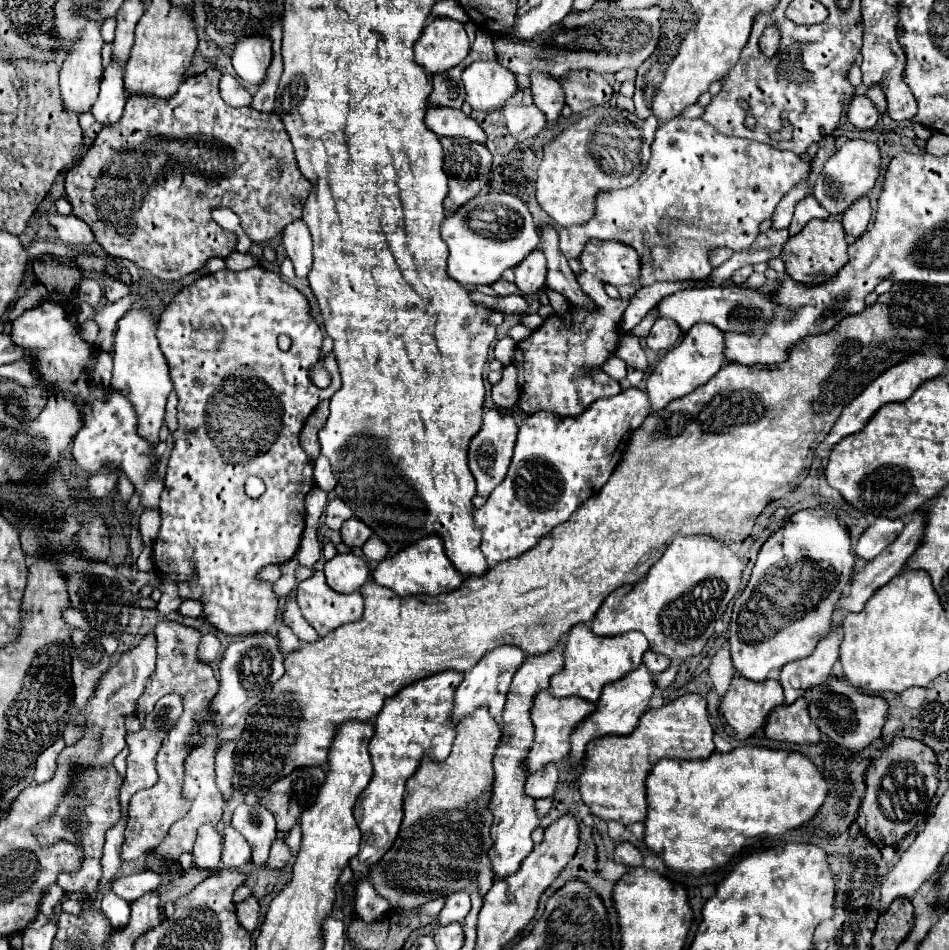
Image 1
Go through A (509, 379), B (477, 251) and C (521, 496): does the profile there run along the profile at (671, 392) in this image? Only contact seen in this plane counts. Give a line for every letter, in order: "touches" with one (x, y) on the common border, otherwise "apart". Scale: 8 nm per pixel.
A: apart
B: apart
C: touches (648, 402)

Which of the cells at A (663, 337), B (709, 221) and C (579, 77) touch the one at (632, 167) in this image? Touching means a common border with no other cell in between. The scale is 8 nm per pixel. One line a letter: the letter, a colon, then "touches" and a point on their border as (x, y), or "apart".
A: apart
B: touches (617, 188)
C: touches (586, 113)

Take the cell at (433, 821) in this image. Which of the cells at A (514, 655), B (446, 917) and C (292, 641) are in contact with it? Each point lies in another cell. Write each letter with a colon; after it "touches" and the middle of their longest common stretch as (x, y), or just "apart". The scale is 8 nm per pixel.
A: touches (476, 710)
B: touches (458, 890)
C: apart

